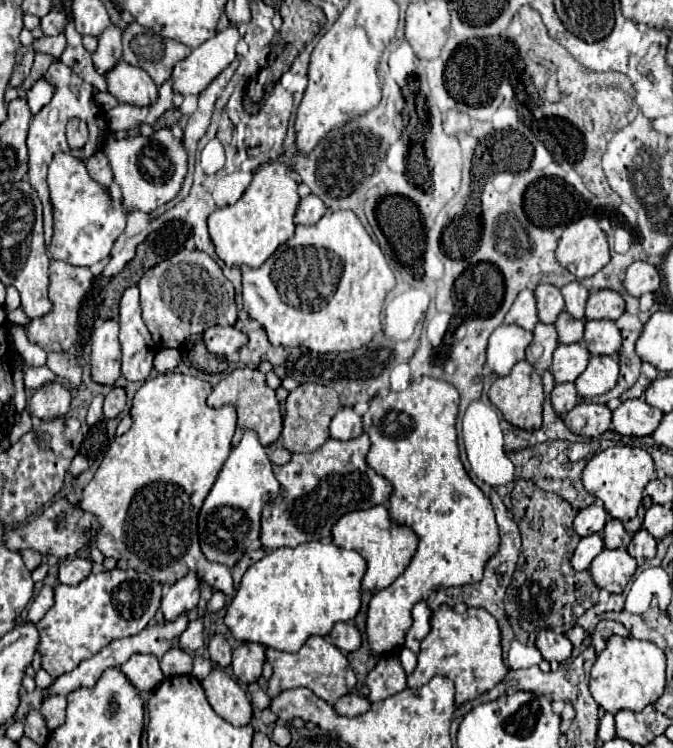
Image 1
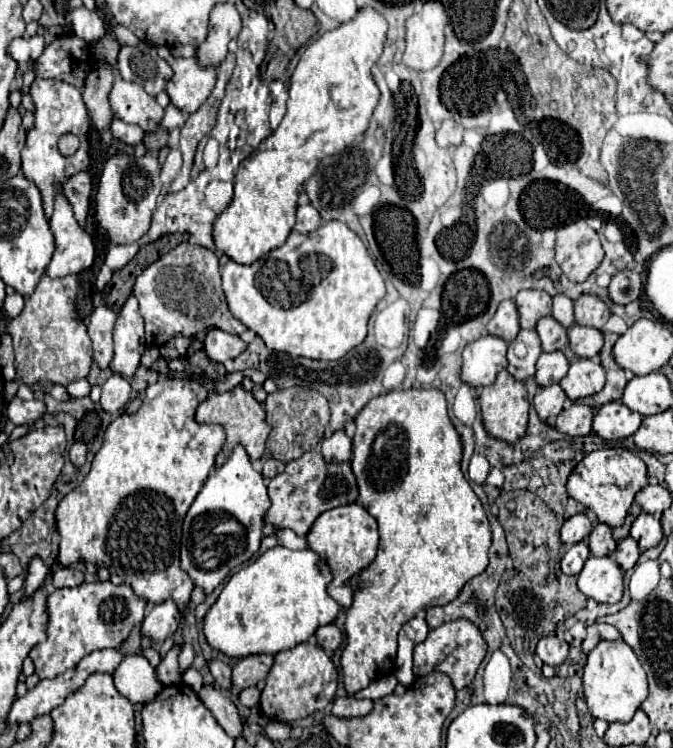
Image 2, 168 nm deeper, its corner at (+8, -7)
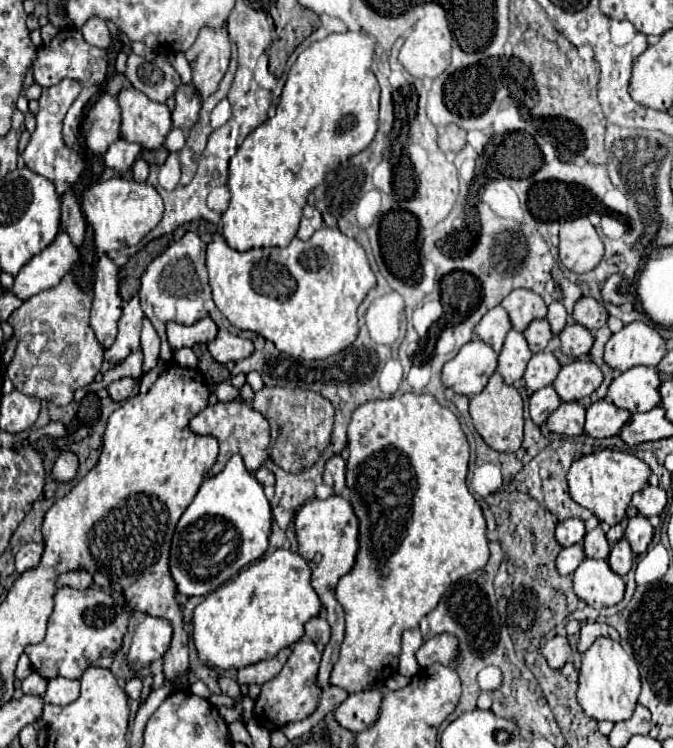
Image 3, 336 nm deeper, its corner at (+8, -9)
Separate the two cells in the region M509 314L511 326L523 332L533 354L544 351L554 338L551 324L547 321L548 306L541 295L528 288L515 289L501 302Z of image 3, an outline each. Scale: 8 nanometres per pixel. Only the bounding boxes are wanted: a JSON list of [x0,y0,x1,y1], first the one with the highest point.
[[501,288,548,332],[523,318,554,354]]

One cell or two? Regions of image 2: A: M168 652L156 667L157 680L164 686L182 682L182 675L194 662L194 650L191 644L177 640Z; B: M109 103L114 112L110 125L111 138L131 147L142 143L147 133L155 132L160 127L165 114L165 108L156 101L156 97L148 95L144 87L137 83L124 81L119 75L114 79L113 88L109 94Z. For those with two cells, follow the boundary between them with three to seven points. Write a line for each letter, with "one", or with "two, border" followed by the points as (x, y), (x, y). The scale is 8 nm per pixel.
A: two, border (182, 643), (177, 658), (178, 670), (181, 676)
B: two, border (114, 117), (116, 116), (125, 122), (137, 125), (145, 134)

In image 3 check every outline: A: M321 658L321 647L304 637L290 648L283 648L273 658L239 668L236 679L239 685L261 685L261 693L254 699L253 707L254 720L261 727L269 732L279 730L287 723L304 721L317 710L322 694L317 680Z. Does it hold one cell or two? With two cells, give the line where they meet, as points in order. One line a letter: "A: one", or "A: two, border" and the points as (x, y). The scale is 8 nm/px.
A: two, border (290, 647), (288, 657), (278, 673), (261, 686)

